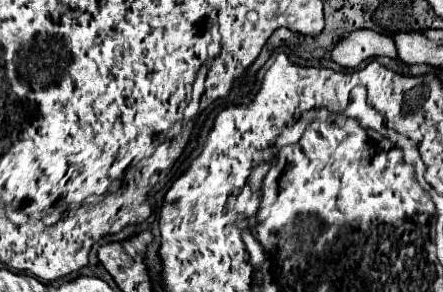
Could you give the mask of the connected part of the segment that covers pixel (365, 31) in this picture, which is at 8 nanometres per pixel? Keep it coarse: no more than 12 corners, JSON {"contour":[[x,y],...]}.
{"contour":[[369,28],[343,34],[329,58],[355,68],[371,56],[397,58],[393,40]]}

